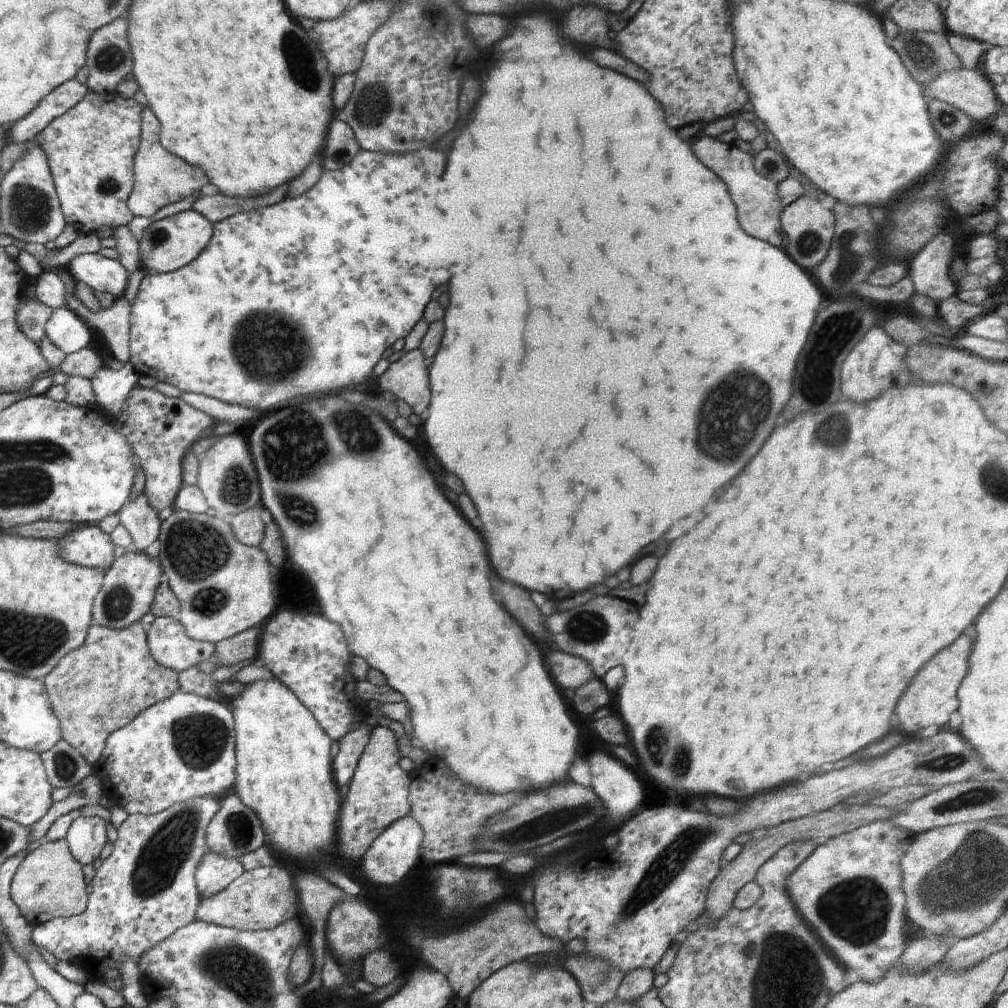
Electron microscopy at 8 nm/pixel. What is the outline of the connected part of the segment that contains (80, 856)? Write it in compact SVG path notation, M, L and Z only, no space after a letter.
M79 816L73 820L65 839L70 852L83 866L92 865L106 846L106 822L101 818Z

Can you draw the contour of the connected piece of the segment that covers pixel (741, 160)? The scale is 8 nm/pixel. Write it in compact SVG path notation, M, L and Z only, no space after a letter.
M701 137L691 145L697 159L714 171L727 186L730 198L737 208L737 219L742 230L751 237L766 241L775 247L783 247L784 234L781 230L780 215L783 211L777 186L773 180L760 176L754 168L754 157L742 152L734 145L727 145L712 137Z

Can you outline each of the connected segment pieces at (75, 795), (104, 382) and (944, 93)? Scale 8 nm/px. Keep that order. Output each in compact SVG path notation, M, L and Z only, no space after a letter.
M94 772L87 774L64 800L55 802L43 817L32 825L31 843L45 836L46 831L57 818L71 810L76 810L76 808L81 809L92 802L98 802L102 795L101 780L98 775Z
M130 361L119 369L98 368L89 378L95 406L110 412L115 420L121 413L126 397L137 385L138 378L139 374Z
M977 69L941 72L926 88L930 99L938 99L964 111L972 122L992 120L1002 110L993 85Z

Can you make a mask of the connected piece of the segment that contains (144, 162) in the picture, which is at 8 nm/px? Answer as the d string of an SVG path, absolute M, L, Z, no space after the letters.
M146 108L141 112L142 152L137 152L133 160L133 190L130 194L130 212L134 216L152 216L167 204L178 202L186 196L199 196L202 186L209 178L202 167L188 164L179 156L170 154L159 141L161 124L155 114Z

